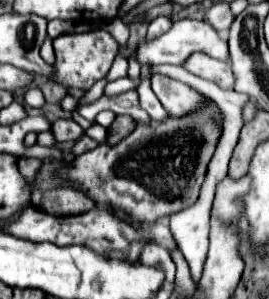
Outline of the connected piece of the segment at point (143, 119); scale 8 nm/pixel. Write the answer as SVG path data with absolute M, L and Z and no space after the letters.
M129 90L129 92L123 92L123 94L113 96L113 98L101 96L97 102L93 102L89 106L81 106L79 114L87 120L93 120L97 116L97 112L101 112L101 110L113 110L115 114L127 114L139 124L149 122L149 114L139 106L137 90Z

